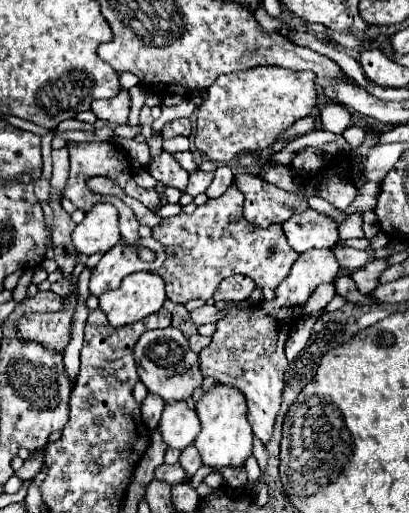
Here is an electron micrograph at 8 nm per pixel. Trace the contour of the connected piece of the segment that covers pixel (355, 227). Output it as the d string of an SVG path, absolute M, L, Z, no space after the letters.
M363 211L349 213L349 217L339 225L341 239L347 239L347 237L363 237L361 225L363 225Z

